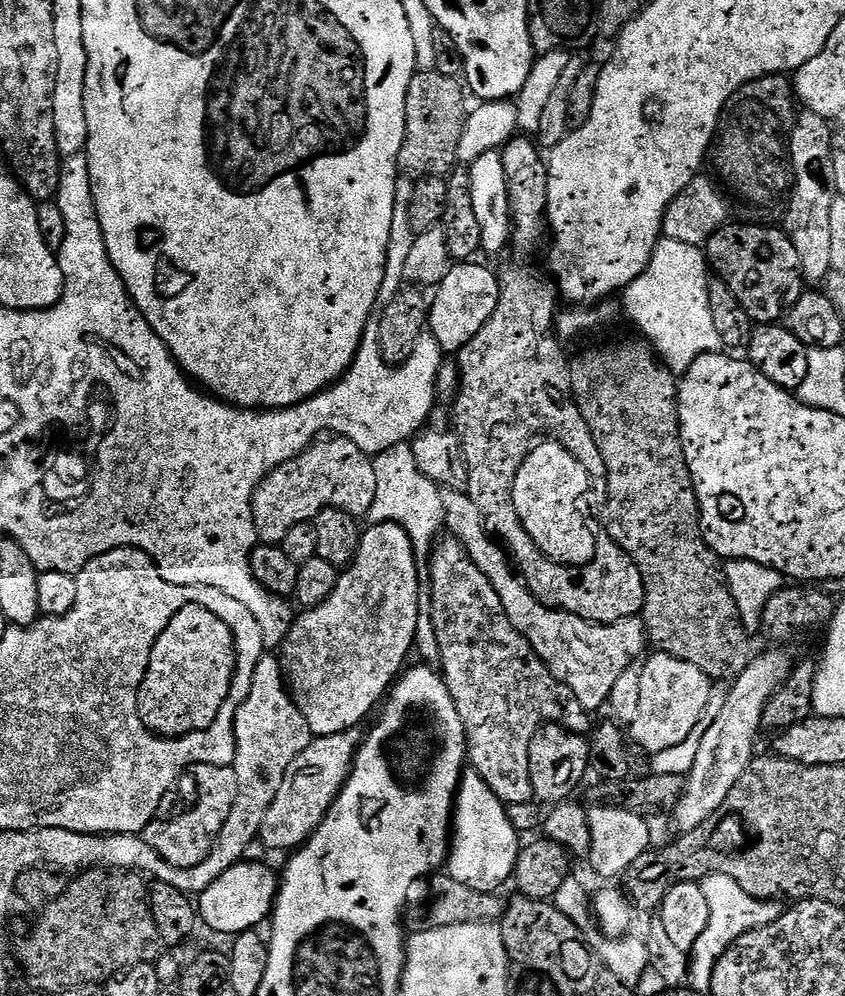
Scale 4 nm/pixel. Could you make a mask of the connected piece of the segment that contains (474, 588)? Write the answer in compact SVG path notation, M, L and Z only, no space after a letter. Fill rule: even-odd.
M441 535L430 559L432 628L436 631L436 648L440 651L439 667L454 698L454 706L458 706L458 714L462 714L471 767L505 805L526 803L534 795L530 780L530 740L535 731L545 722L555 722L584 734L593 727L593 717L580 705L578 698L574 698L572 691L544 665L542 658L538 658L532 643L512 625L510 618L506 618L502 598L498 598L494 586L490 586L490 578L474 566L470 554L456 536Z

